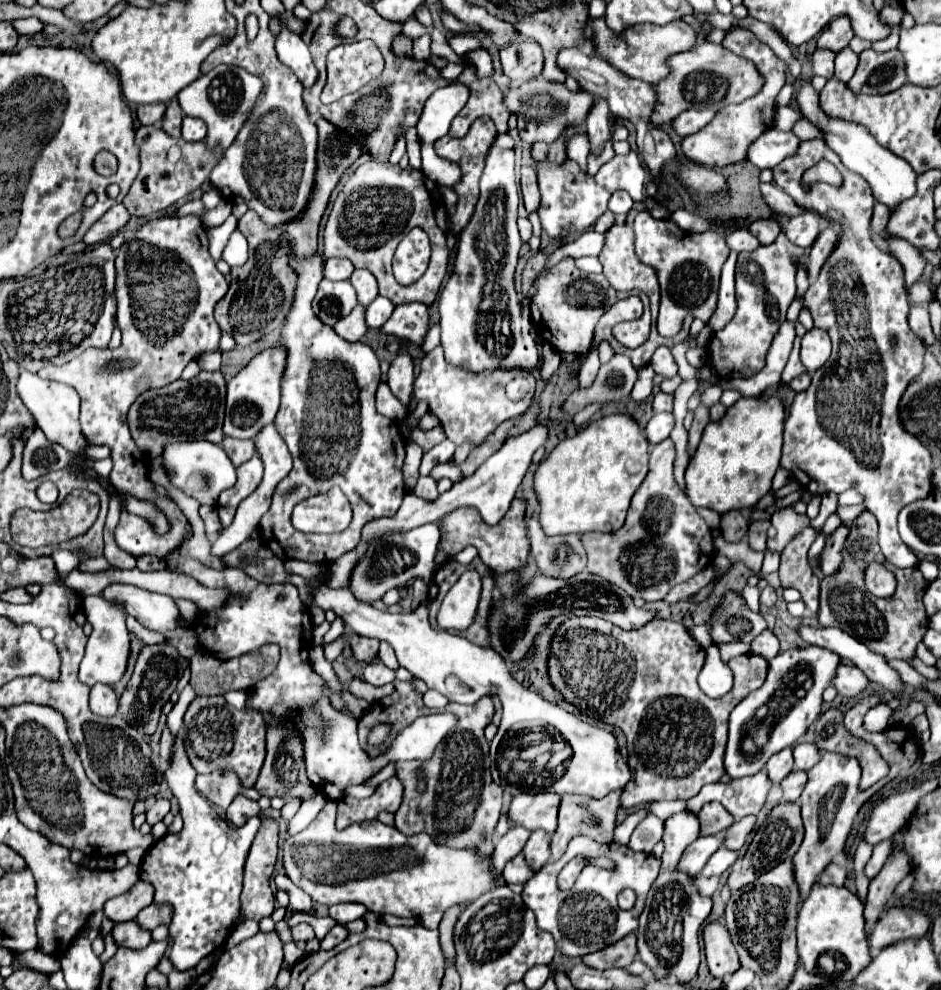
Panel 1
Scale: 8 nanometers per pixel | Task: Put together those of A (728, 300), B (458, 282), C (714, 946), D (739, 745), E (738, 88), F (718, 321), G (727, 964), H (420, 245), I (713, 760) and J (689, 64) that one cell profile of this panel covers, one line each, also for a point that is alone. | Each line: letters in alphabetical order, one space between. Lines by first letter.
A F
B
C G
D
E J
H
I

